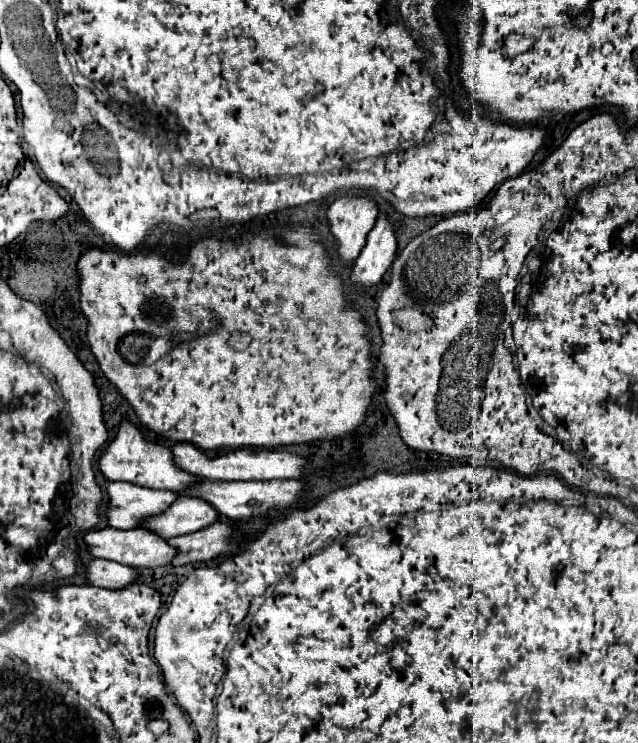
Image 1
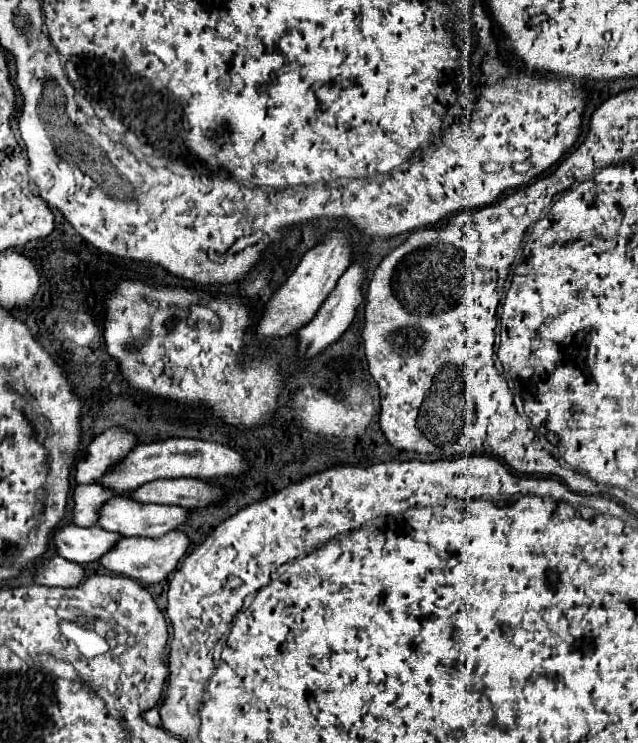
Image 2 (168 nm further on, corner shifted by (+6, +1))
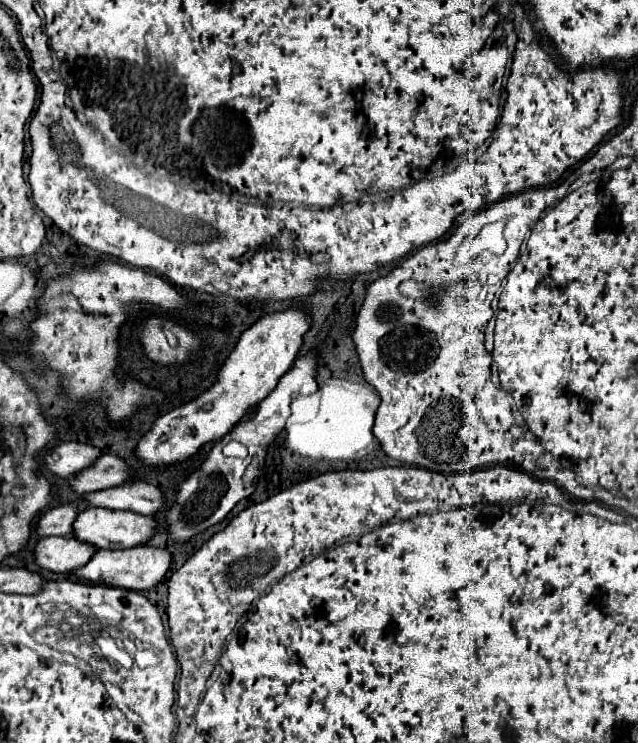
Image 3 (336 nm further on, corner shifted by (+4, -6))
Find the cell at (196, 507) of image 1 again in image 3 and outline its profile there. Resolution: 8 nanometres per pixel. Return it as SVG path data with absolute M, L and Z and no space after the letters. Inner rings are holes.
M87 507L83 513L79 513L75 521L75 531L73 535L81 541L93 543L99 549L127 549L127 547L137 547L145 545L159 529L159 523L155 517L131 513L131 511L113 511L113 509L95 509Z

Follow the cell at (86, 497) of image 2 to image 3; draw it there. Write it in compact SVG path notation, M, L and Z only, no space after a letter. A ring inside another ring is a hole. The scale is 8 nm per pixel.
M65 503L53 509L47 509L39 519L37 533L41 537L47 535L71 535L71 525L75 523L75 517L79 515L77 503Z

